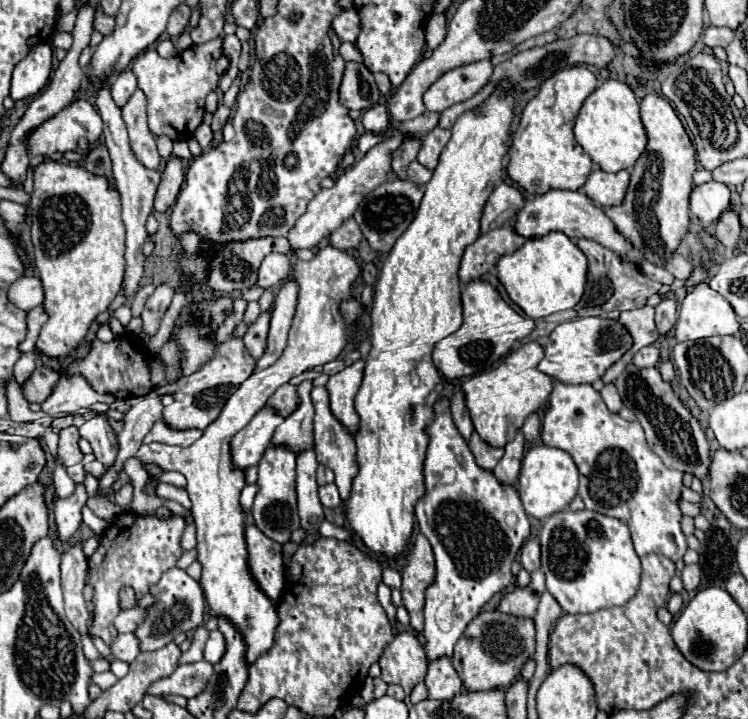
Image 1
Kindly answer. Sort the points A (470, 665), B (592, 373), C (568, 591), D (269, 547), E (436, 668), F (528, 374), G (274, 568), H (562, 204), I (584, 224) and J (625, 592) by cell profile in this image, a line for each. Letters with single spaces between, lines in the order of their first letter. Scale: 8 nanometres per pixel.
A
B
C J
D G
E
F
H I

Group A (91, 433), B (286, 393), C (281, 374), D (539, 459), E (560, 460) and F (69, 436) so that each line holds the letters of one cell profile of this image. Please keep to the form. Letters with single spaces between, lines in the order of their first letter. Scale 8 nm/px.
A
B
C
D E
F

